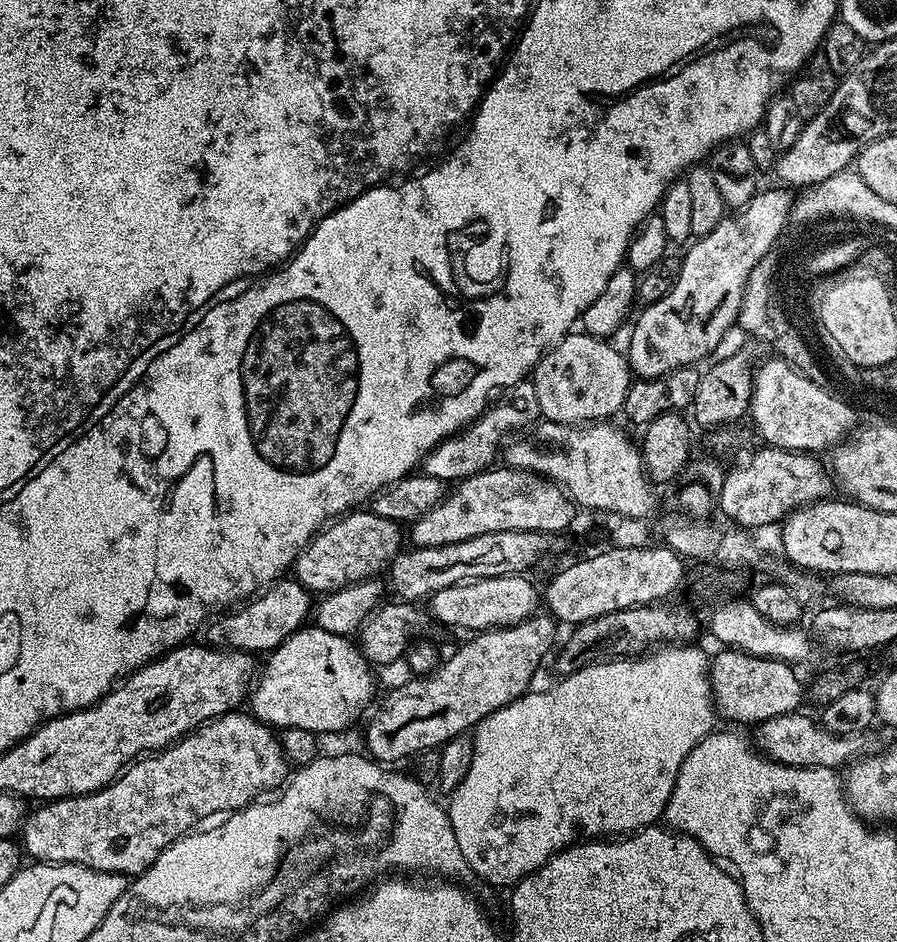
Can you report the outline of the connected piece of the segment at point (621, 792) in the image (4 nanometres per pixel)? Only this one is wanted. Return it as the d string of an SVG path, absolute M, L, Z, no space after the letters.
M691 643L660 646L651 654L613 658L599 664L591 664L574 674L557 679L557 684L545 692L528 691L526 695L510 702L510 706L494 710L494 714L490 714L476 725L470 770L455 792L451 793L449 800L452 801L447 801L446 811L454 826L454 838L458 838L458 850L462 850L462 858L466 858L473 873L476 871L488 883L485 885L515 886L523 876L536 872L550 857L557 856L571 844L589 838L619 838L625 834L639 832L642 828L651 828L663 817L670 802L670 794L674 790L674 782L678 778L678 770L682 762L686 762L686 754L690 754L690 750L694 750L698 741L713 731L715 724L712 723L718 720L712 699L709 653L692 647L696 646Z

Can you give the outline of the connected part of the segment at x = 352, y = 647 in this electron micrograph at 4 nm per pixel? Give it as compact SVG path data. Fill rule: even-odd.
M305 626L286 638L286 642L282 642L274 651L267 653L265 660L268 661L265 664L263 661L258 679L250 692L250 712L273 729L297 728L317 734L340 732L350 727L360 715L363 717L377 699L376 680L372 677L373 665L369 664L363 652L347 636L330 634L315 626Z

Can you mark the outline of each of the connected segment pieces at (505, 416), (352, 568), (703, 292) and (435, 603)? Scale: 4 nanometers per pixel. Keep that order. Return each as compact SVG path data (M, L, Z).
M530 380L513 385L509 395L511 396L508 402L485 409L479 419L473 421L467 428L461 429L456 435L448 436L444 443L429 452L422 461L423 475L445 482L459 482L476 473L487 471L493 465L495 456L497 459L500 442L508 430L526 425L529 427L541 417L538 398Z
M353 510L321 528L301 550L294 565L294 579L313 594L327 594L347 584L379 577L402 551L400 532L401 525L395 520L382 518L371 510Z
M775 186L757 191L756 197L745 208L725 215L725 218L710 234L695 241L693 248L680 260L680 276L674 282L670 294L658 302L639 309L632 328L632 337L628 340L626 355L629 365L637 377L665 376L679 368L699 365L699 360L707 361L712 351L724 340L724 335L739 321L740 307L744 297L744 287L750 278L754 266L768 251L777 247L776 239L785 235L788 227L788 215L791 213L794 196L787 187Z
M527 575L518 576L495 576L494 578L482 578L481 580L466 580L462 584L454 586L446 586L442 590L438 590L430 598L430 612L433 617L436 616L444 624L449 624L452 628L465 628L468 634L478 632L486 632L490 628L509 628L523 620L529 620L532 616L537 615L539 605L542 600L541 593L536 592L534 585L528 581Z

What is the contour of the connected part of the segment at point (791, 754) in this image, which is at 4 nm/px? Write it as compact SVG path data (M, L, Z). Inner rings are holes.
M797 710L755 725L755 747L768 759L775 760L778 764L795 768L831 768L833 770L843 769L867 749L864 748L868 744L867 735L835 736L813 717L812 721L810 717L803 716L802 713L803 711Z

